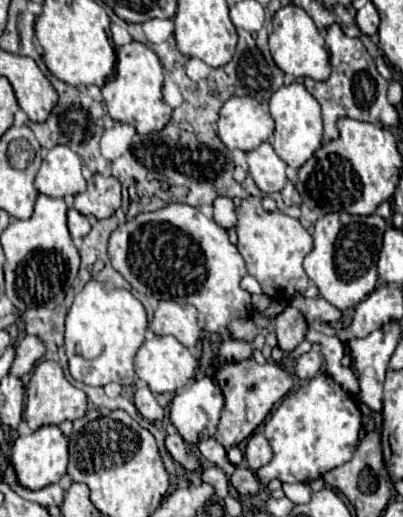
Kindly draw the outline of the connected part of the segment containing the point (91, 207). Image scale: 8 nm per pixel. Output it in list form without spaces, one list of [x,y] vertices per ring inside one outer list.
[[[95,173],[87,181],[87,191],[75,195],[75,209],[83,215],[97,219],[111,217],[121,205],[121,183],[115,177]]]

